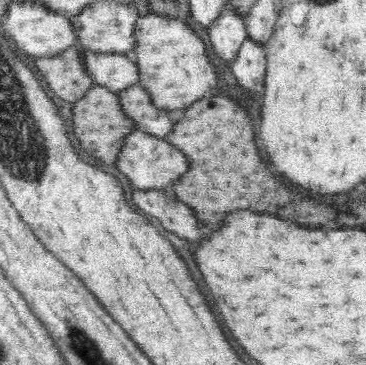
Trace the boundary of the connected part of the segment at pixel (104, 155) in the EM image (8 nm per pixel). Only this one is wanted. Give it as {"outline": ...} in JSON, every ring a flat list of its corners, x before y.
{"outline":[[93,85,86,90,86,94,72,104,72,134,78,140,78,150,86,152,88,156,96,158,100,165,113,165,117,162,116,154,123,146,123,139,130,131,135,130,134,123,120,113,120,101,116,93,104,87]]}

